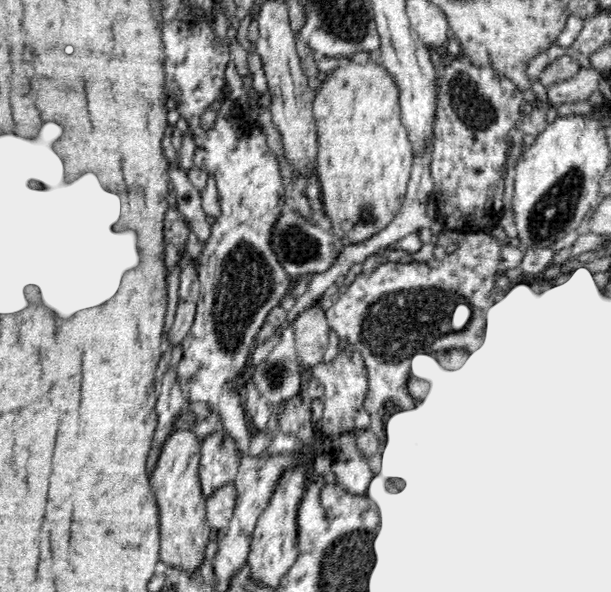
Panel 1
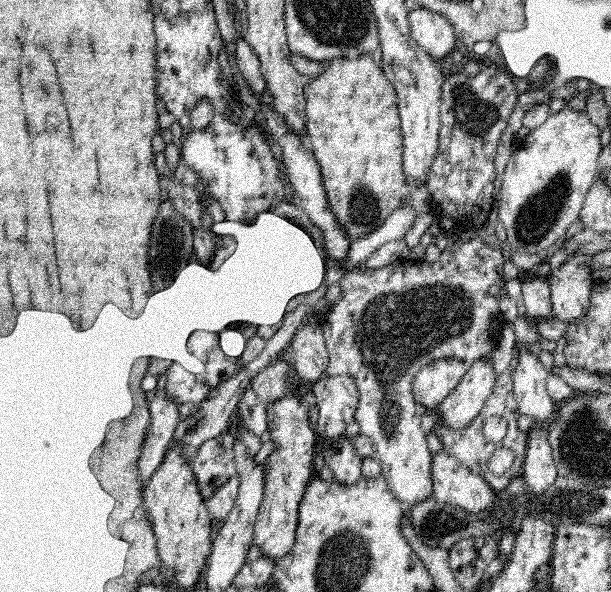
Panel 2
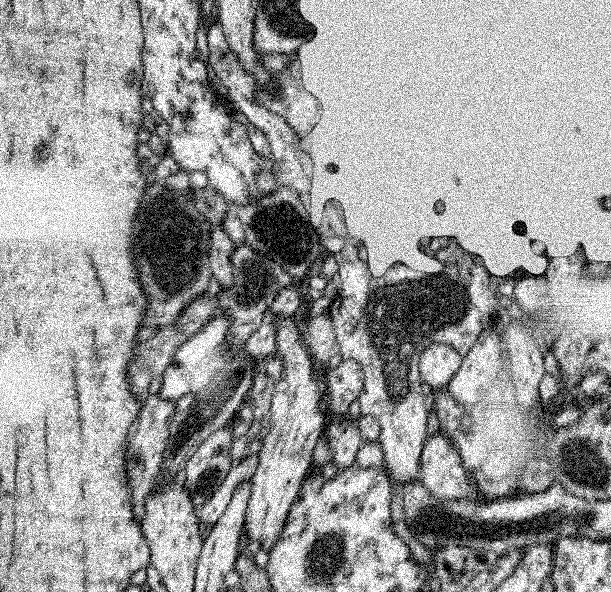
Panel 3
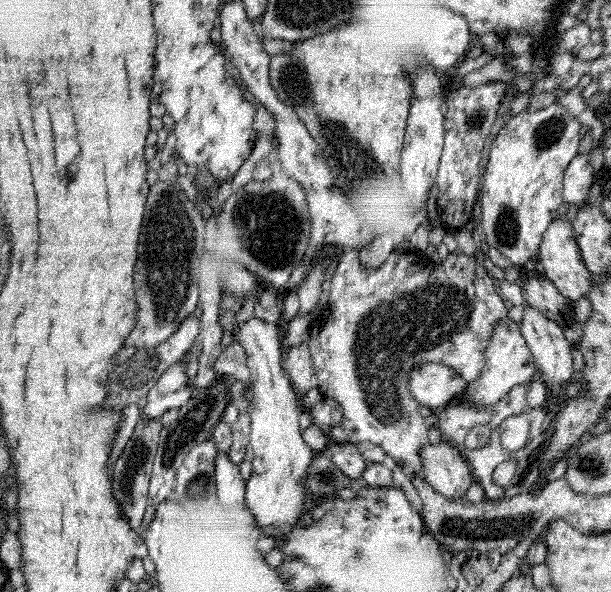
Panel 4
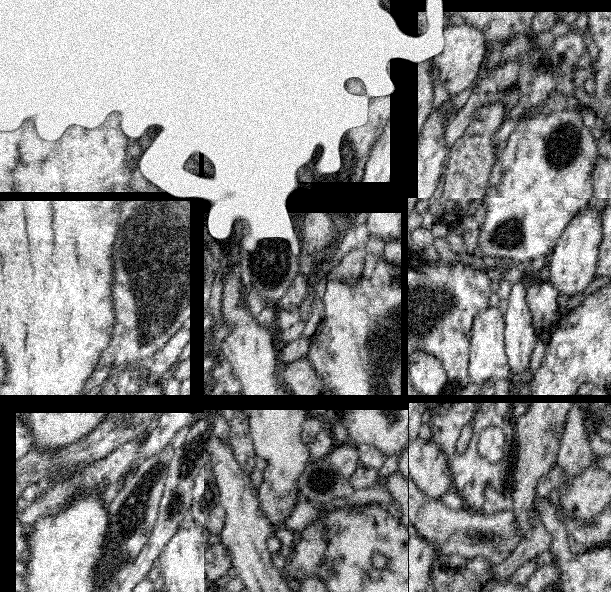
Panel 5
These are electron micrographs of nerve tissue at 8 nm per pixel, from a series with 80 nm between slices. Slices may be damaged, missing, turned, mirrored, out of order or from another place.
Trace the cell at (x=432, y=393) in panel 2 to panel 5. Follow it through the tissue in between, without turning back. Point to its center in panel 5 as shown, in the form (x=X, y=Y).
(x=426, y=373)

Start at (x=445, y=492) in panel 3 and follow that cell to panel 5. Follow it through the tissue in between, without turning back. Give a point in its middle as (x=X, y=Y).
(x=429, y=468)

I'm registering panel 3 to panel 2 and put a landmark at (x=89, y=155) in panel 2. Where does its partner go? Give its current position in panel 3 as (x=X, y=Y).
(x=79, y=141)

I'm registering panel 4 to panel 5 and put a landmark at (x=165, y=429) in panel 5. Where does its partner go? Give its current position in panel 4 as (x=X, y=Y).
(x=148, y=411)

